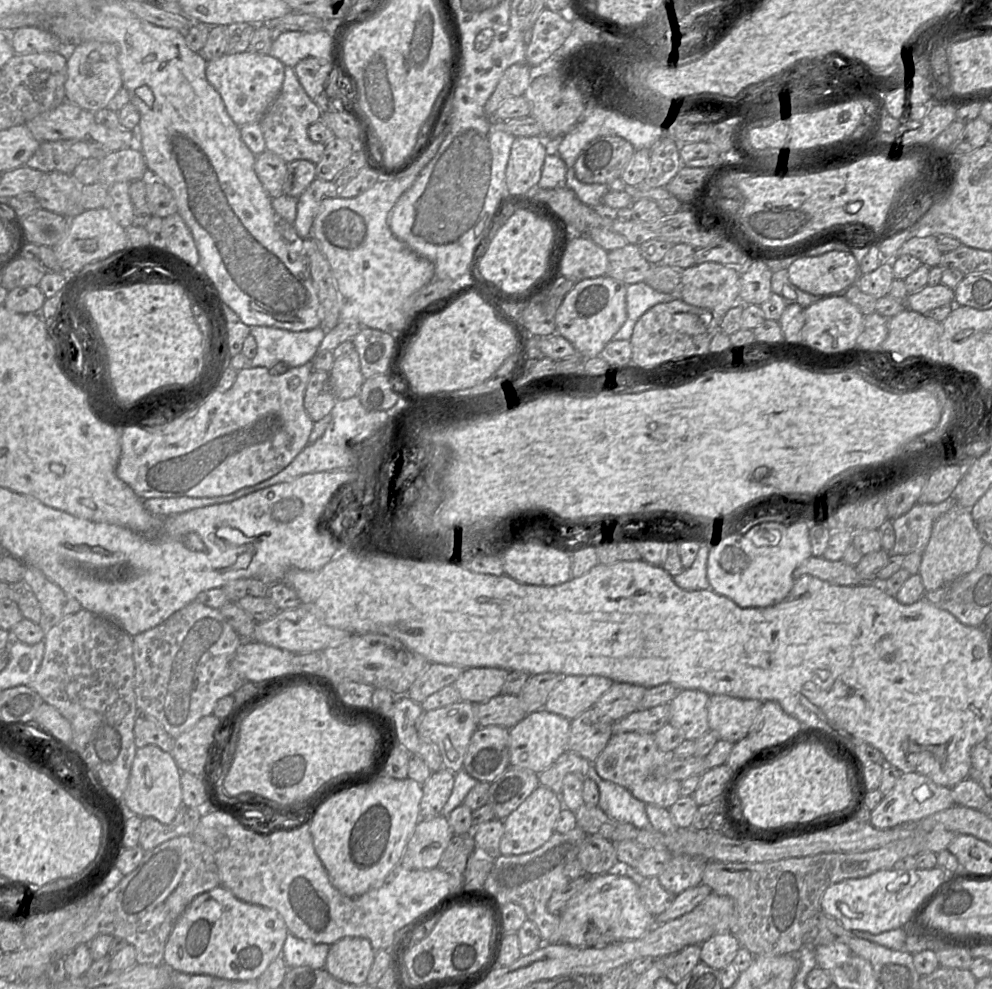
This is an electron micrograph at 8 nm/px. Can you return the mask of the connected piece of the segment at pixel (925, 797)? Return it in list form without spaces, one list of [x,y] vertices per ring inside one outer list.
[[[902,773],[889,795],[871,811],[870,824],[879,830],[915,824],[954,805],[952,788],[935,784],[930,778],[916,773]]]

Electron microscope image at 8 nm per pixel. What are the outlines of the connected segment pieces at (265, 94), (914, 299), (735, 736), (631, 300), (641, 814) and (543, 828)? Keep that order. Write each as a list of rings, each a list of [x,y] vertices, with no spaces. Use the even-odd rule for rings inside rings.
[[[250,51],[224,54],[208,61],[206,78],[220,94],[226,110],[232,120],[242,127],[259,123],[270,105],[280,93],[284,80],[285,65],[270,54],[258,54]]]
[[[942,283],[936,286],[926,285],[917,292],[907,296],[906,307],[920,314],[926,314],[934,308],[953,304],[954,300],[954,289],[947,287]]]
[[[710,695],[708,724],[717,732],[719,740],[735,744],[747,737],[763,702],[734,698],[728,695]]]
[[[646,282],[627,285],[627,318],[622,327],[613,335],[612,340],[630,340],[637,320],[651,307],[681,299],[681,282],[672,293],[656,291]]]
[[[594,763],[588,771],[588,778],[597,783],[600,792],[598,806],[610,818],[632,824],[639,829],[652,828],[646,813],[646,804],[623,786],[600,777]]]
[[[539,785],[504,820],[504,833],[500,840],[502,855],[520,855],[532,852],[547,842],[555,832],[555,825],[564,805],[561,798],[550,788]]]

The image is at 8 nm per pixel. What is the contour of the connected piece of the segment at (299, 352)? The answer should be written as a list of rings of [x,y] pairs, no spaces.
[[[251,326],[250,334],[256,340],[257,353],[253,359],[246,358],[244,368],[265,367],[269,369],[278,362],[285,362],[289,368],[302,366],[314,358],[326,332],[322,327],[294,332],[275,327]]]

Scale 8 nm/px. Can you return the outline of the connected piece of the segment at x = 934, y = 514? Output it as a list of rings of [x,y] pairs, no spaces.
[[[953,496],[938,504],[916,503],[907,513],[892,520],[895,544],[890,555],[923,553],[931,537],[933,523],[956,504]]]

